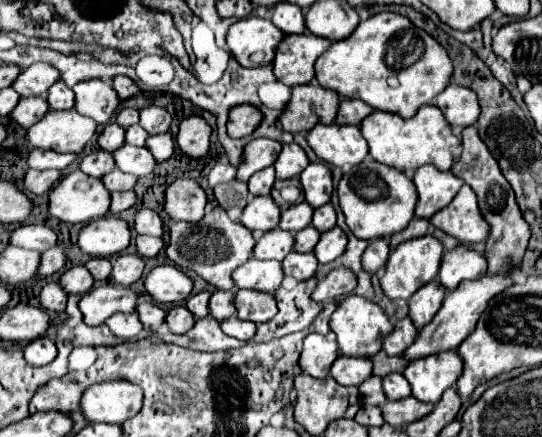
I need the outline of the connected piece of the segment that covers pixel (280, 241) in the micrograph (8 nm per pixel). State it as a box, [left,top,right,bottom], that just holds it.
[254,228,294,262]

